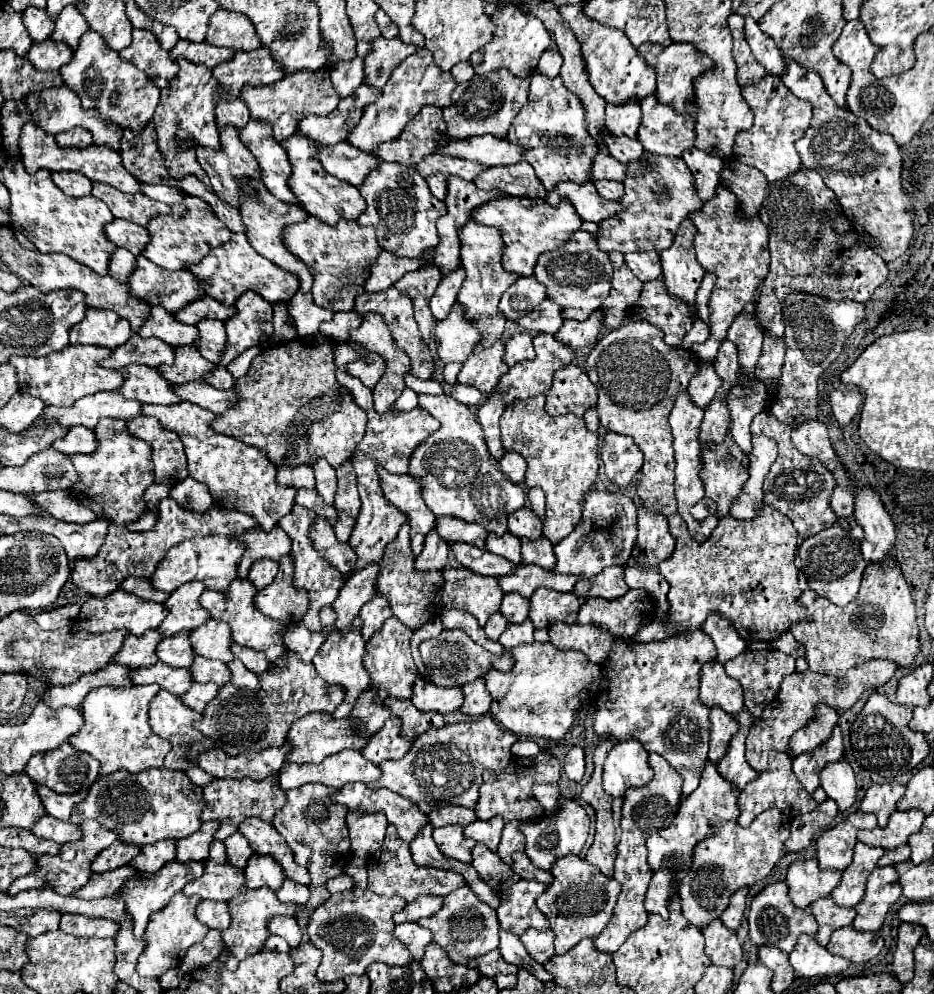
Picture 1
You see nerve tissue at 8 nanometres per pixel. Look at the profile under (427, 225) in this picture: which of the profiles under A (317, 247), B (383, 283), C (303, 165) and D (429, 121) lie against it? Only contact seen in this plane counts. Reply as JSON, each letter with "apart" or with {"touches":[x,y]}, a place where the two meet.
{"A":{"touches":[374,232]},"B":{"touches":[403,257]},"C":{"touches":[364,200]},"D":{"touches":[397,163]}}

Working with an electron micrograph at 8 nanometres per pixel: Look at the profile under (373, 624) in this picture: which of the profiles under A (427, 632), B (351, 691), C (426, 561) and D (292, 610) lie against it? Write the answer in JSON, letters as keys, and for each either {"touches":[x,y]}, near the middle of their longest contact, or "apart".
{"A":"apart","B":{"touches":[358,629]},"C":"apart","D":"apart"}

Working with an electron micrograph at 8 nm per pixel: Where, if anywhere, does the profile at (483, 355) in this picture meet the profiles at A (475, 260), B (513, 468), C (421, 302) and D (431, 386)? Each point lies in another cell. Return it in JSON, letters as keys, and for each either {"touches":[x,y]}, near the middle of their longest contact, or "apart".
{"A":{"touches":[490,347]},"B":"apart","C":"apart","D":"apart"}

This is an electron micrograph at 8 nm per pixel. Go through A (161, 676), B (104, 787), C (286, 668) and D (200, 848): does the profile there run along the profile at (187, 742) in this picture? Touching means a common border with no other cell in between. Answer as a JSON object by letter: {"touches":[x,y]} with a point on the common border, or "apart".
{"A":{"touches":[169,692]},"B":{"touches":[173,769]},"C":{"touches":[201,732]},"D":"apart"}

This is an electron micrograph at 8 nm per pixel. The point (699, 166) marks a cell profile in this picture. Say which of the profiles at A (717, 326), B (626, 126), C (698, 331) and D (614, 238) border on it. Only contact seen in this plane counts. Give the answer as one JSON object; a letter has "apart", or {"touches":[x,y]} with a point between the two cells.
{"A":{"touches":[713,195]},"B":"apart","C":"apart","D":{"touches":[692,179]}}

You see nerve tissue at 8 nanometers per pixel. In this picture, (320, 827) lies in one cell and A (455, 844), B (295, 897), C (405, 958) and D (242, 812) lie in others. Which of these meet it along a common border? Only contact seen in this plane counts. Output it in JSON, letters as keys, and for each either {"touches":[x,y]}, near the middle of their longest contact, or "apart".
{"A":"apart","B":{"touches":[309,897]},"C":{"touches":[322,903]},"D":{"touches":[281,808]}}

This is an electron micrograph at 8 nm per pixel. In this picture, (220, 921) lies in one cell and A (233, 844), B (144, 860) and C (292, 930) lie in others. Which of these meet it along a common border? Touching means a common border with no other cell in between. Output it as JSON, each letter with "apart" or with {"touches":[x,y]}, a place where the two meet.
{"A":"apart","B":"apart","C":"apart"}

